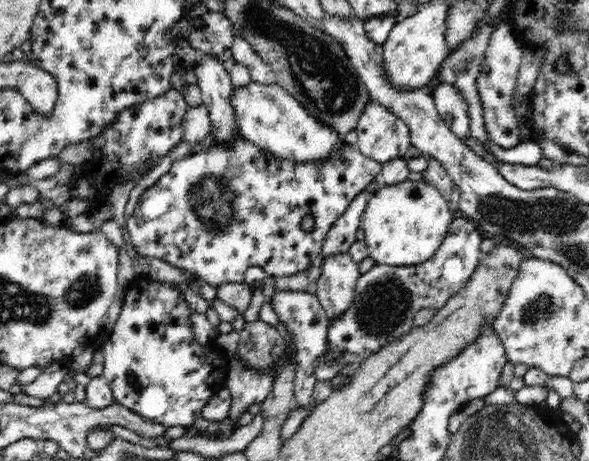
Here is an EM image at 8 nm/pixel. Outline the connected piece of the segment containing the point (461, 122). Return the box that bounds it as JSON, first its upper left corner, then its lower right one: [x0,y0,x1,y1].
[435,83,471,138]

